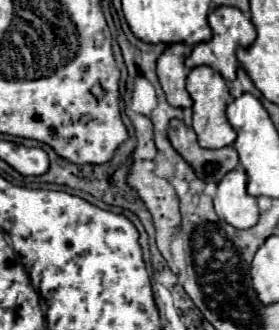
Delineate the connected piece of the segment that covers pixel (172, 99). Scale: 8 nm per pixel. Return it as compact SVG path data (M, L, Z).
M184 43L170 45L160 57L158 57L158 79L166 93L166 101L172 107L190 107L192 97L186 91L186 77L188 67L184 65L184 59L190 55L190 47Z

